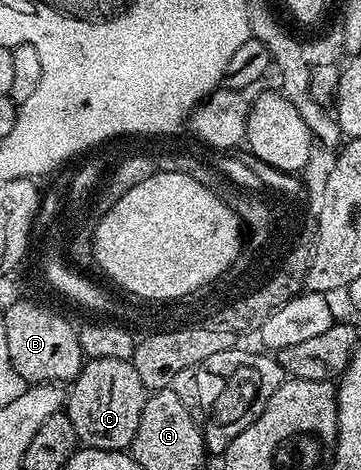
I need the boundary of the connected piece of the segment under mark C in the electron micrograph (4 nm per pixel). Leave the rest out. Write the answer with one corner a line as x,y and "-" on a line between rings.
89,359
69,386
64,412
72,419
72,427
76,431
79,442
91,449
129,450
132,439
136,435
136,427
140,427
140,415
144,411
144,403
148,396
146,384
136,375
133,360

